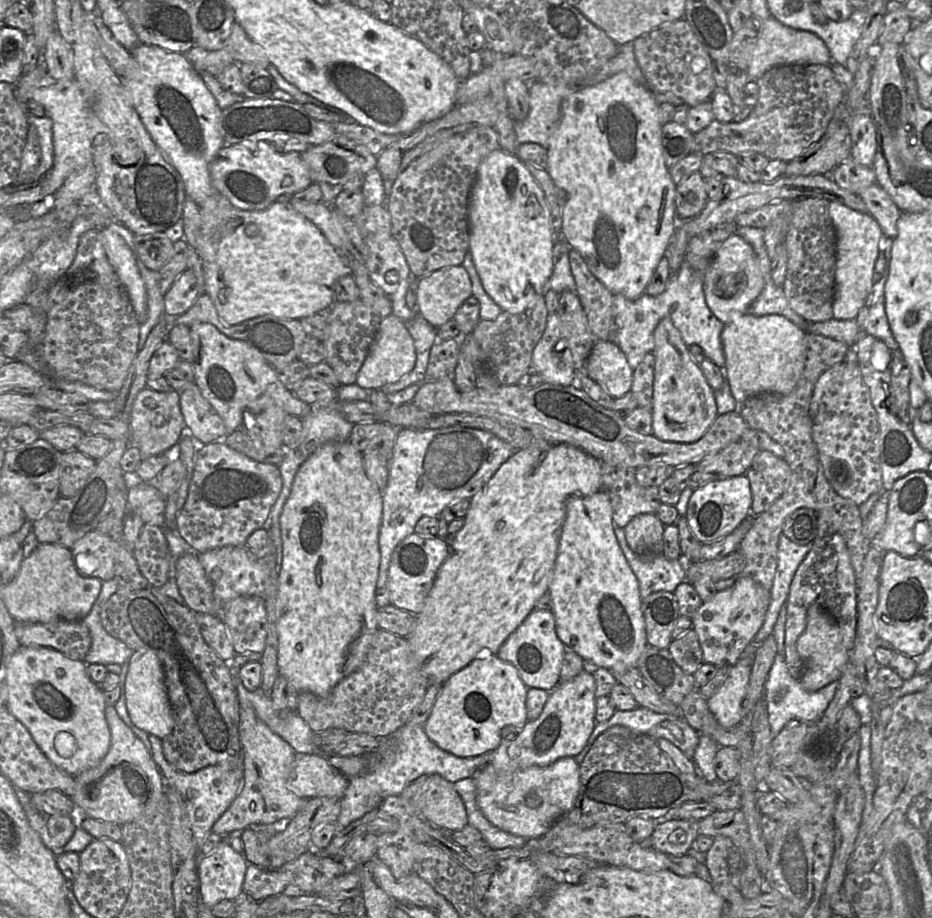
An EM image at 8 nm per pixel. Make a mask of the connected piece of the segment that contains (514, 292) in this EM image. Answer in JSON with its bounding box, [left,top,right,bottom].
[468,148,554,313]

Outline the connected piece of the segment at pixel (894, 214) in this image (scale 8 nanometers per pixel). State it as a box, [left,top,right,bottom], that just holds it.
[859,184,902,239]

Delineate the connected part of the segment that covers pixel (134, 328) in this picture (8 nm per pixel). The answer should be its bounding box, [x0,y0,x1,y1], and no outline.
[39,228,141,392]

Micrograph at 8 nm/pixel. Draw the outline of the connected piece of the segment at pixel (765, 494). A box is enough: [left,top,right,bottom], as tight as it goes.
[745,450,790,516]

